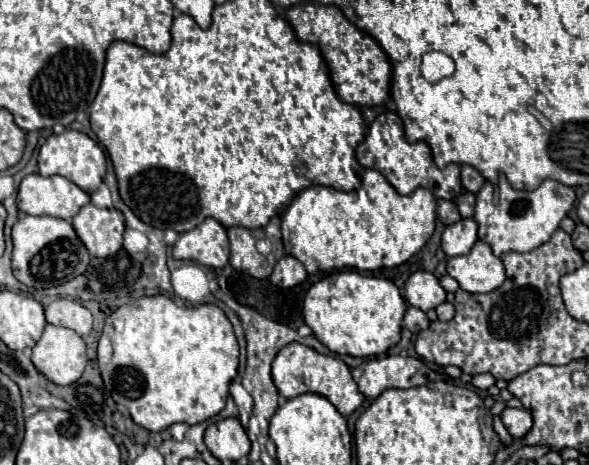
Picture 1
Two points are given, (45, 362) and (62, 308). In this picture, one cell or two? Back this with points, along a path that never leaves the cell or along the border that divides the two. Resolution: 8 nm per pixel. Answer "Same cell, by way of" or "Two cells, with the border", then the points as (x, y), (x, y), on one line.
Two cells, with the border (47, 324), (53, 324), (54, 326), (69, 328), (70, 330), (74, 330), (74, 332), (77, 332), (81, 336)

